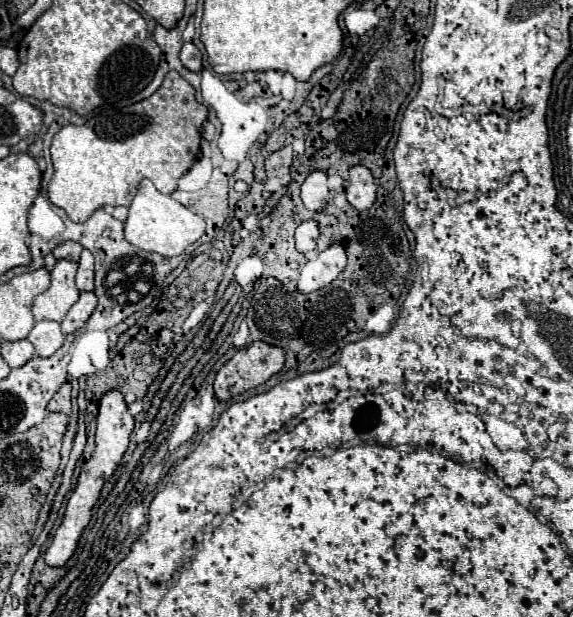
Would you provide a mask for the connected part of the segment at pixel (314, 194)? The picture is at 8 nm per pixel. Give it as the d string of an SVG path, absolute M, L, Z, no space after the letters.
M321 170L311 172L305 182L301 184L301 200L307 210L319 212L329 200L329 190L327 190L327 174Z

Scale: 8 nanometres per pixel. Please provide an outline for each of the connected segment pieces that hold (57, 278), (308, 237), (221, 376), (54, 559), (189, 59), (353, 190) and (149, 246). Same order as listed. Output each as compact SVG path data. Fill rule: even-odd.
M57 260L51 270L51 286L39 294L33 302L35 320L55 320L61 322L67 310L77 302L79 290L75 286L77 262Z
M305 220L295 230L295 246L299 252L309 254L315 250L315 240L319 236L319 226L315 220Z
M253 342L235 352L235 356L217 372L215 396L225 402L235 394L255 388L277 374L285 364L285 350L267 342Z
M109 390L105 392L105 396L99 400L99 414L97 414L97 432L95 432L95 450L91 454L91 458L83 464L81 474L77 478L77 486L69 496L67 508L65 508L65 516L57 528L57 532L53 534L53 540L45 552L45 562L49 566L63 566L75 552L79 536L83 532L83 528L89 524L91 518L91 510L101 494L101 488L105 484L105 480L115 472L117 464L121 462L125 450L129 448L129 436L133 432L135 420L127 410L127 404L123 400L123 394L119 390Z
M183 42L183 48L181 48L181 62L185 68L193 70L193 72L199 72L203 68L201 64L201 52L197 50L197 46L193 42Z
M353 166L349 170L349 182L347 182L345 192L347 192L347 200L357 210L371 208L371 204L375 202L377 184L375 184L375 178L369 172L369 168L365 168L365 166Z
M141 180L137 194L129 206L129 216L125 220L125 240L129 240L129 244L145 252L155 252L167 258L183 254L187 246L191 246L203 236L205 232L203 216L199 216L191 208L185 208L181 202L172 197L172 194L173 192L161 194L151 180Z

